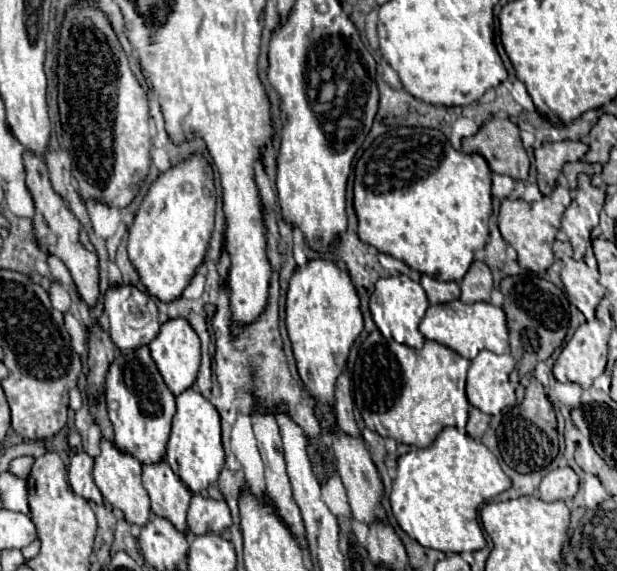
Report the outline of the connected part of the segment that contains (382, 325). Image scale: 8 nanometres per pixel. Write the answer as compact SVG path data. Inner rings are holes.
M404 274L378 280L376 290L370 296L371 316L384 338L396 340L396 342L406 344L406 346L416 348L416 350L420 350L424 346L424 336L420 334L418 324L424 318L426 308L428 308L428 298L426 298L424 288Z

